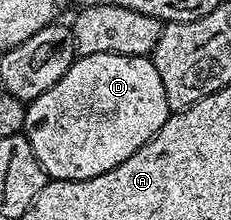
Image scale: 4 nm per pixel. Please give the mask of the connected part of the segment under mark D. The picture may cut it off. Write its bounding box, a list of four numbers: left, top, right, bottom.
[23,54,171,180]

